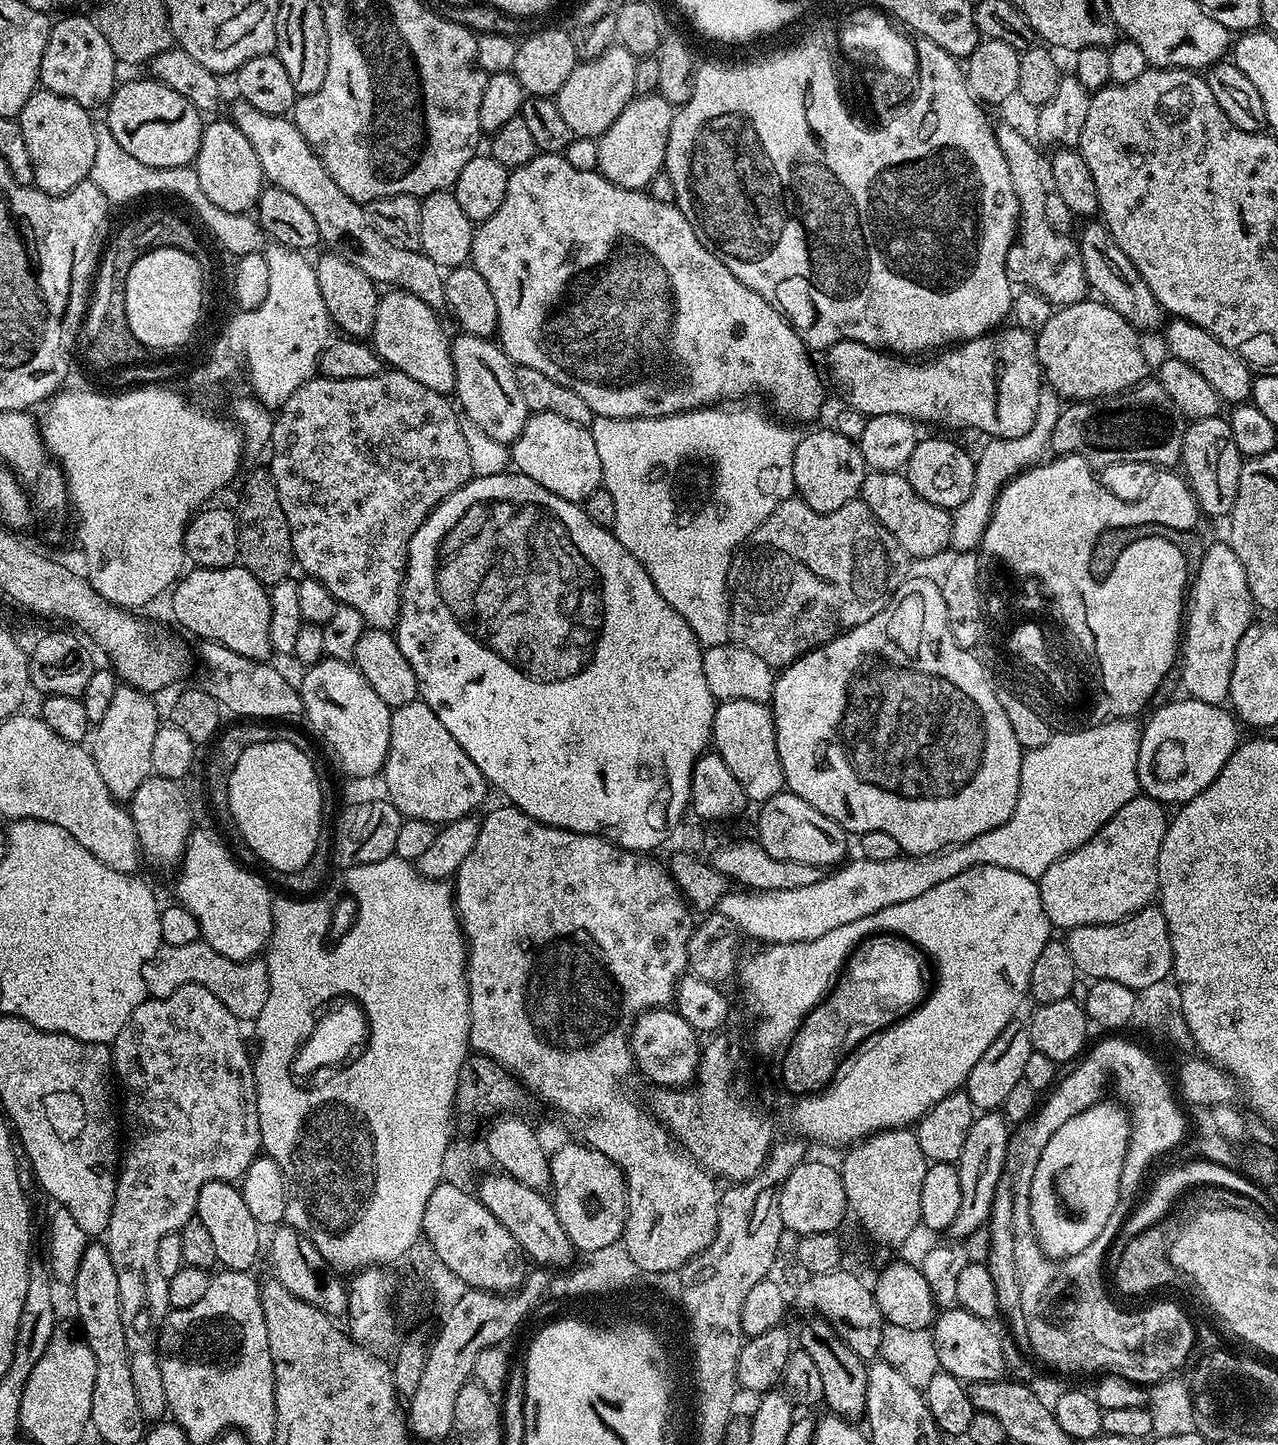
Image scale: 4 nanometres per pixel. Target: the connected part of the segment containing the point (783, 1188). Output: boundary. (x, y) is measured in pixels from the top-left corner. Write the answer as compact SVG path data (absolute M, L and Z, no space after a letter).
M805 1159L778 1189L778 1207L785 1229L797 1232L797 1237L835 1233L844 1216L849 1215L846 1190L842 1186L839 1167L823 1164L820 1160Z

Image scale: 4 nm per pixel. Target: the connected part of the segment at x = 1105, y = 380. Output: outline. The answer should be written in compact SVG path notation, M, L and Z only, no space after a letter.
M1085 298L1077 304L1066 304L1053 311L1050 322L1035 333L1036 353L1040 371L1047 387L1057 392L1068 402L1078 400L1097 400L1100 396L1112 396L1115 392L1125 392L1134 388L1149 375L1148 360L1144 357L1144 348L1140 345L1141 333L1133 328L1118 310L1096 298Z

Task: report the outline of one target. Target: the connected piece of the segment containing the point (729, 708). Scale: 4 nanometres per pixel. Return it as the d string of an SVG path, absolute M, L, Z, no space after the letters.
M726 700L717 703L711 743L715 755L726 762L726 766L730 766L730 774L734 774L734 778L738 778L738 783L742 785L742 790L746 790L749 801L763 802L785 791L774 718L771 707L765 701Z

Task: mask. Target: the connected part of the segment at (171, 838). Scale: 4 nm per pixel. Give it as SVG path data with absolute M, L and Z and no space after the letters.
M155 774L146 778L138 790L134 790L130 801L132 825L140 843L140 850L145 861L156 868L175 869L184 859L188 848L188 838L194 831L192 808L188 805L188 796L180 789L181 785L170 778Z

